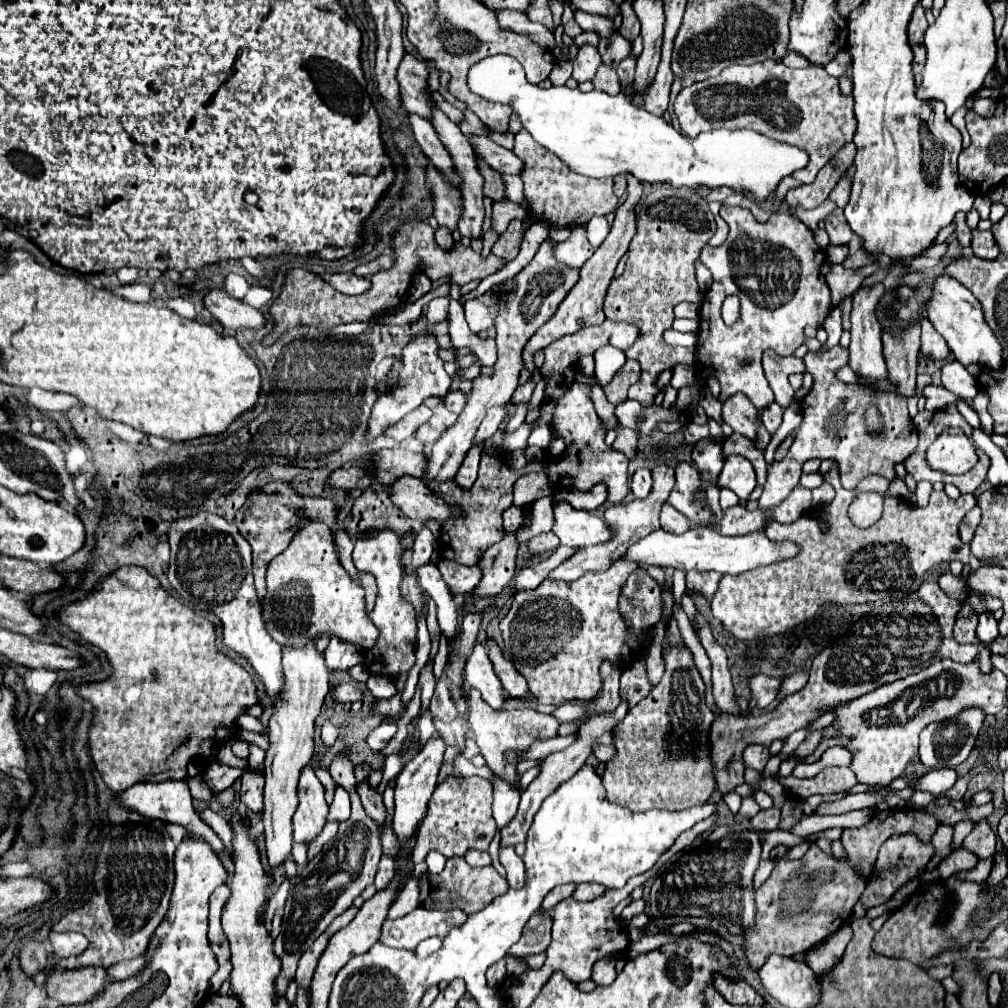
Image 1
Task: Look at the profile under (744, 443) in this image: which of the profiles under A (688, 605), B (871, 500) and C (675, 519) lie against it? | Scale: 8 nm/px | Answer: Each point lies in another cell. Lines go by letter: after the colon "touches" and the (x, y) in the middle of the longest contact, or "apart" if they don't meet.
A: apart
B: apart
C: apart

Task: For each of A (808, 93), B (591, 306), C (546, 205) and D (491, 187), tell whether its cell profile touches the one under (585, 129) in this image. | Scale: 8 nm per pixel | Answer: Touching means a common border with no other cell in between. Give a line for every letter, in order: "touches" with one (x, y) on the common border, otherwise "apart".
A: touches (759, 133)
B: touches (635, 177)
C: touches (561, 160)
D: apart

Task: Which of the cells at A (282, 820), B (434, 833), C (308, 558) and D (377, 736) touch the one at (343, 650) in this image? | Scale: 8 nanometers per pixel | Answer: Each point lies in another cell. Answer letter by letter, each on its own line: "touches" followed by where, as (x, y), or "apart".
A: touches (325, 664)
B: apart
C: touches (348, 642)
D: apart

